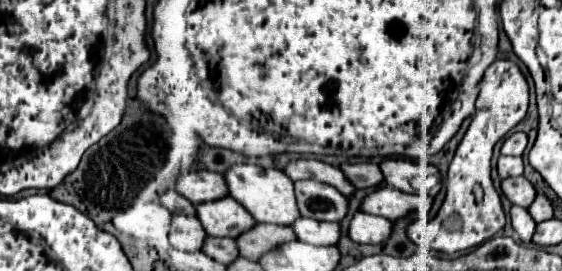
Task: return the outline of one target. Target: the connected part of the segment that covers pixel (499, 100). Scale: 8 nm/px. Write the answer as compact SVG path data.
M496 61L486 69L484 79L480 83L476 113L450 163L446 181L446 199L434 219L426 223L414 221L412 225L408 225L408 237L418 247L452 255L482 245L506 225L506 213L500 195L492 185L490 161L494 145L526 117L528 101L530 101L530 89L518 65L514 65L512 61Z

